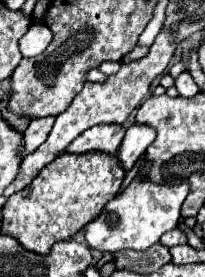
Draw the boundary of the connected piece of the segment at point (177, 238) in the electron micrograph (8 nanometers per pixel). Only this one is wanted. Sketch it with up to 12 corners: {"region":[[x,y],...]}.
{"region":[[180,228],[166,232],[160,240],[164,246],[186,244],[188,238]]}

